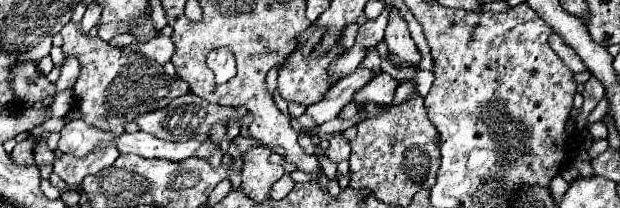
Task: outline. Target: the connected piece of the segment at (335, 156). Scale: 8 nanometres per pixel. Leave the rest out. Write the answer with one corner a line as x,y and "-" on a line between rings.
336,134
336,136
330,138
330,148
324,154
326,154
326,158
330,162
338,164
342,160
348,160
348,156
350,156
350,144
342,138
342,134

